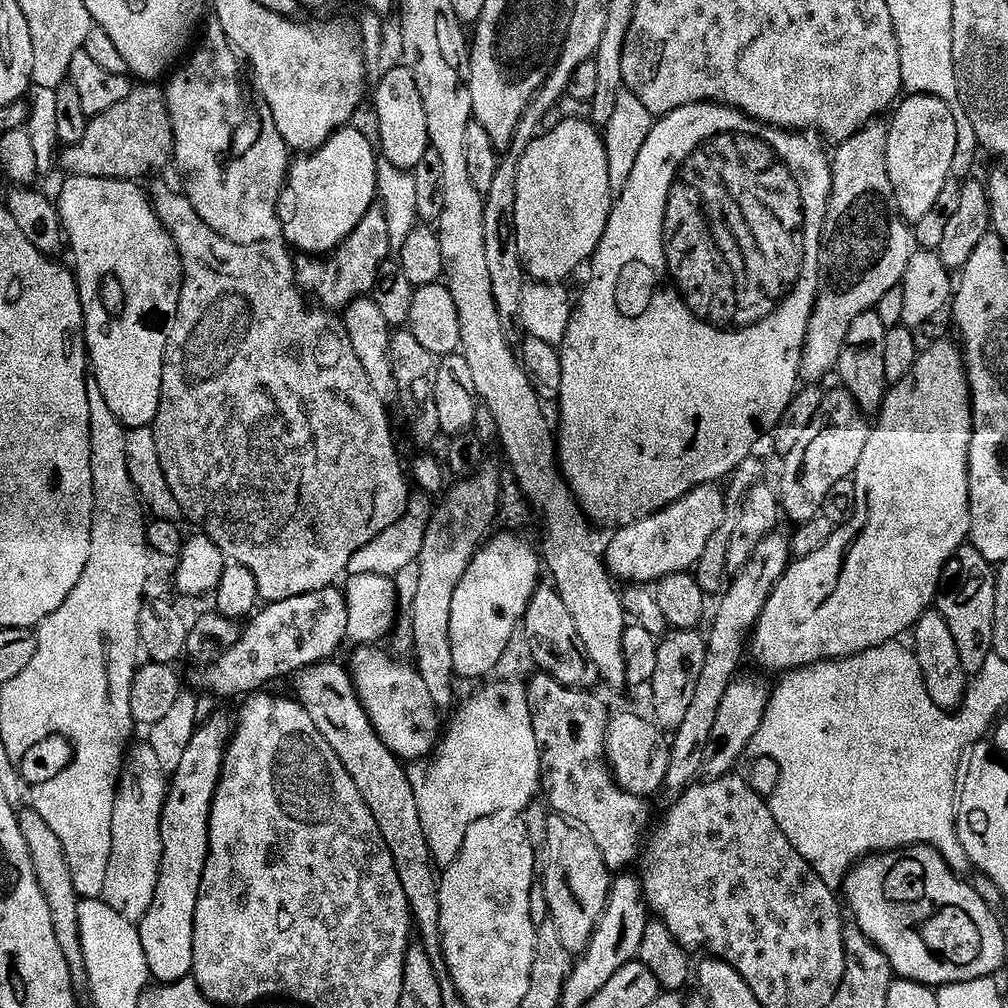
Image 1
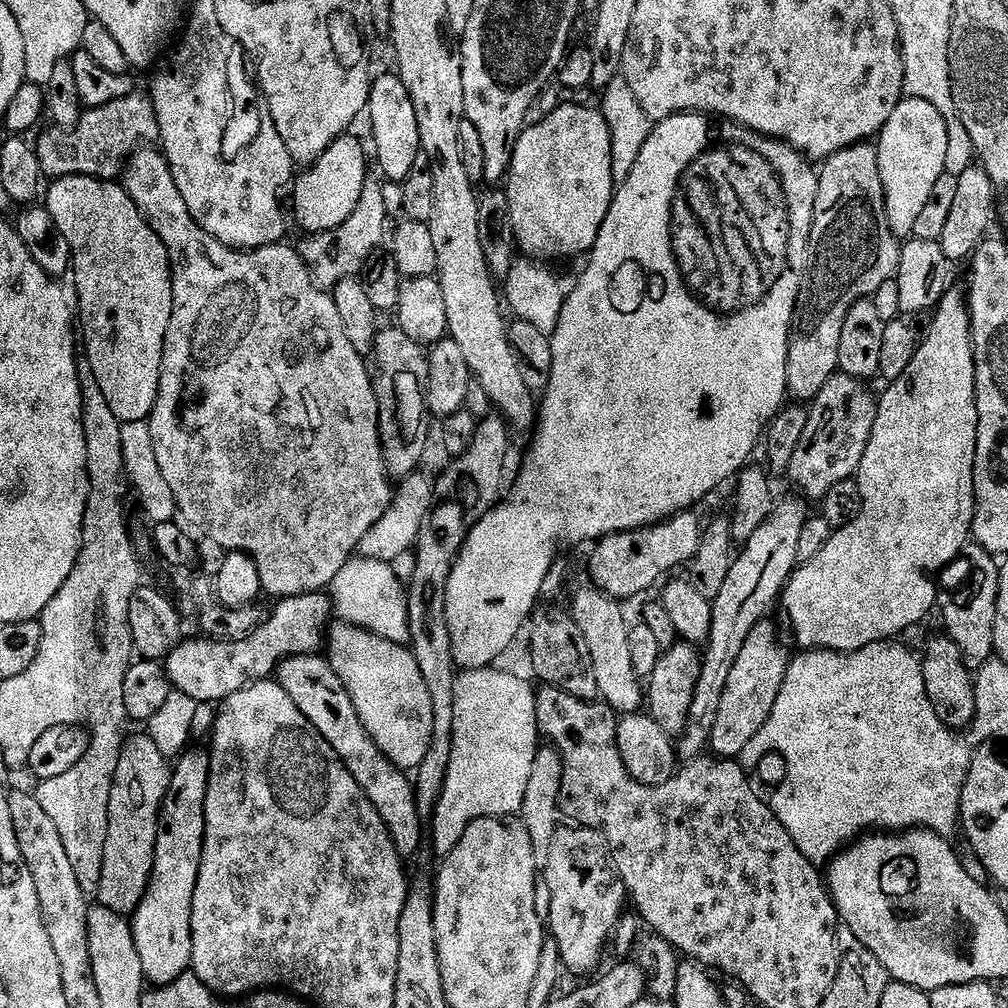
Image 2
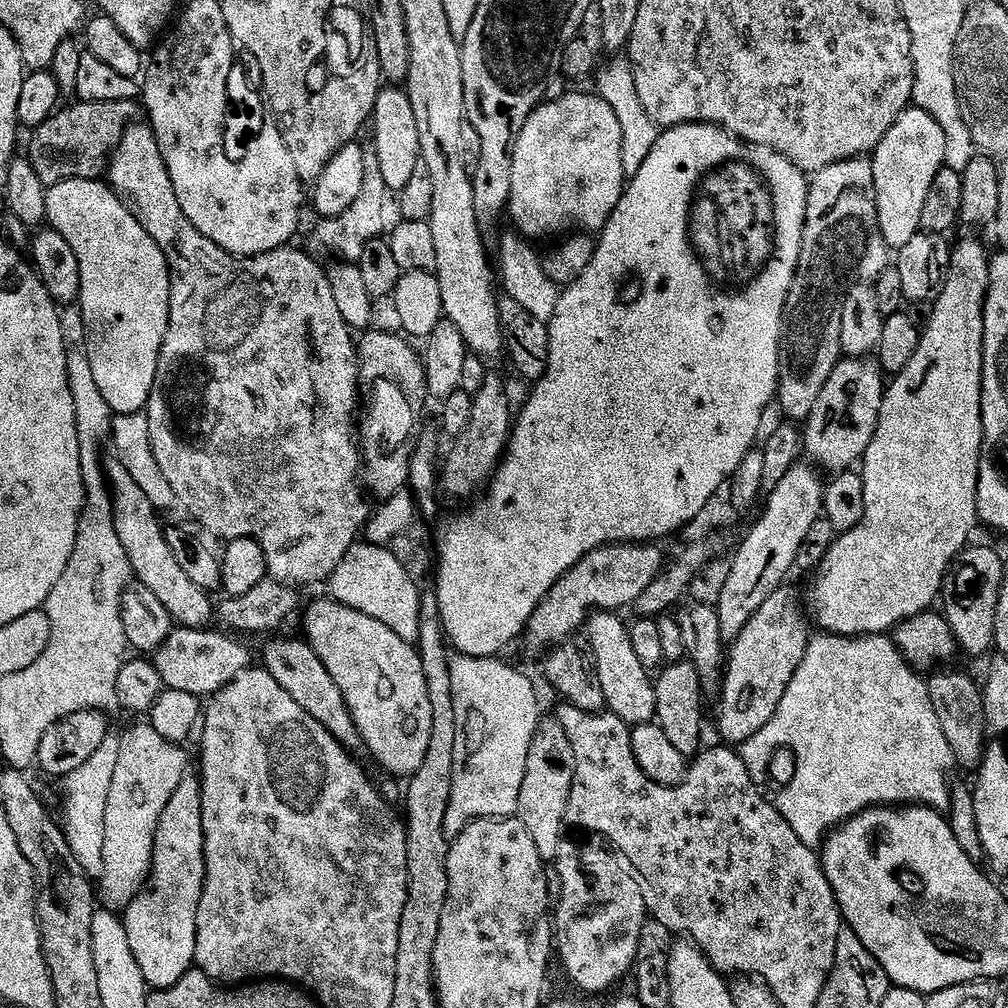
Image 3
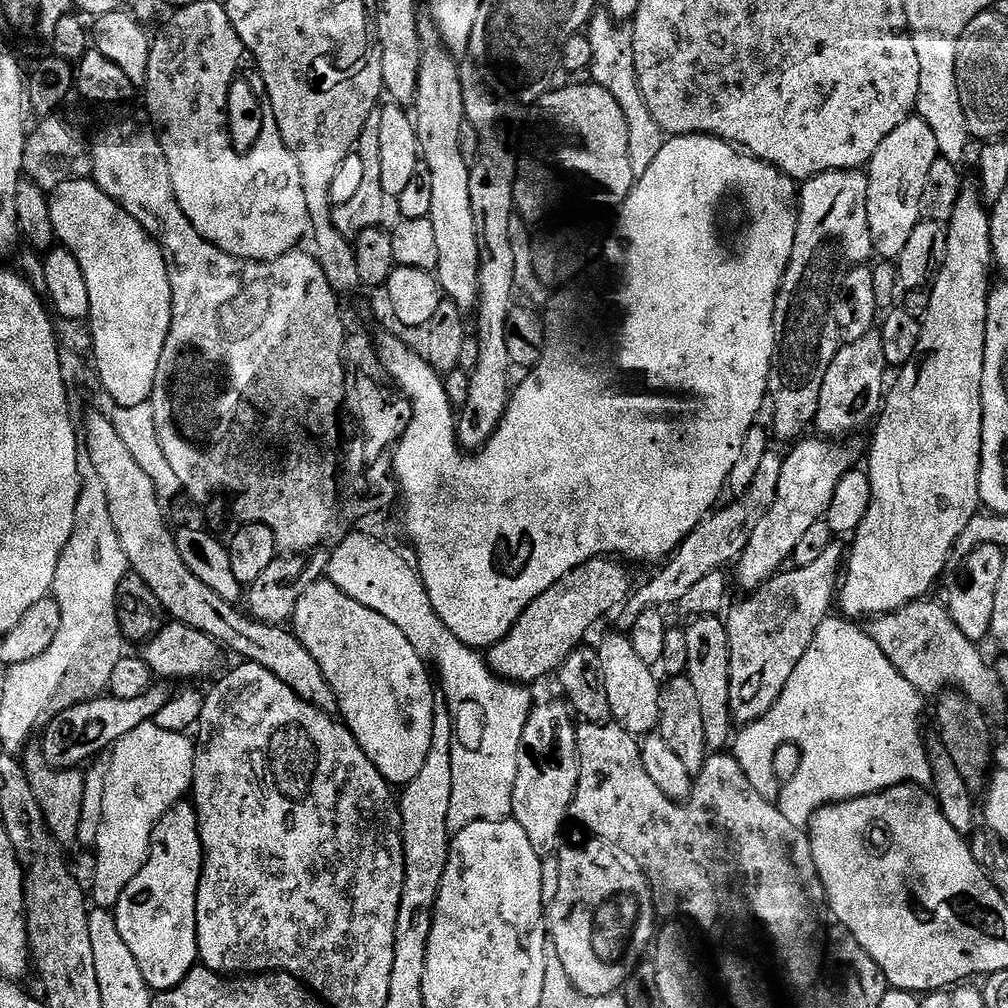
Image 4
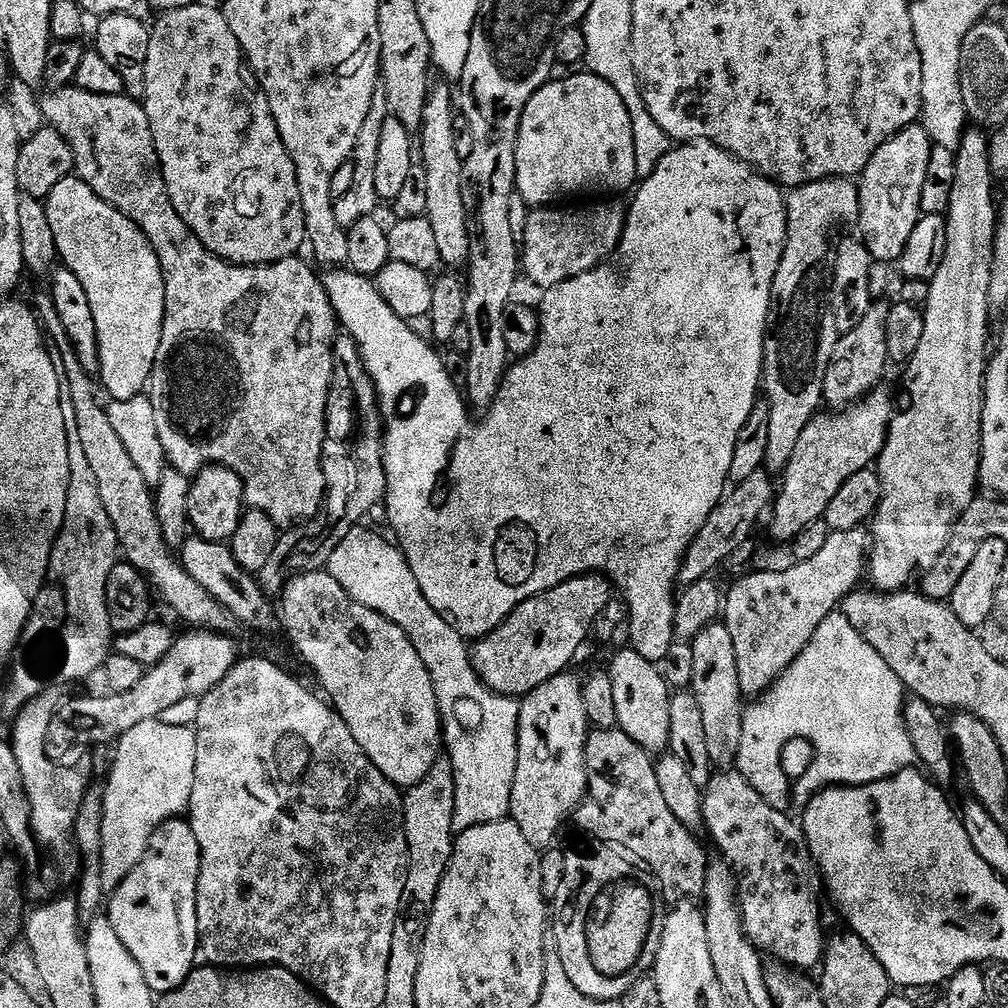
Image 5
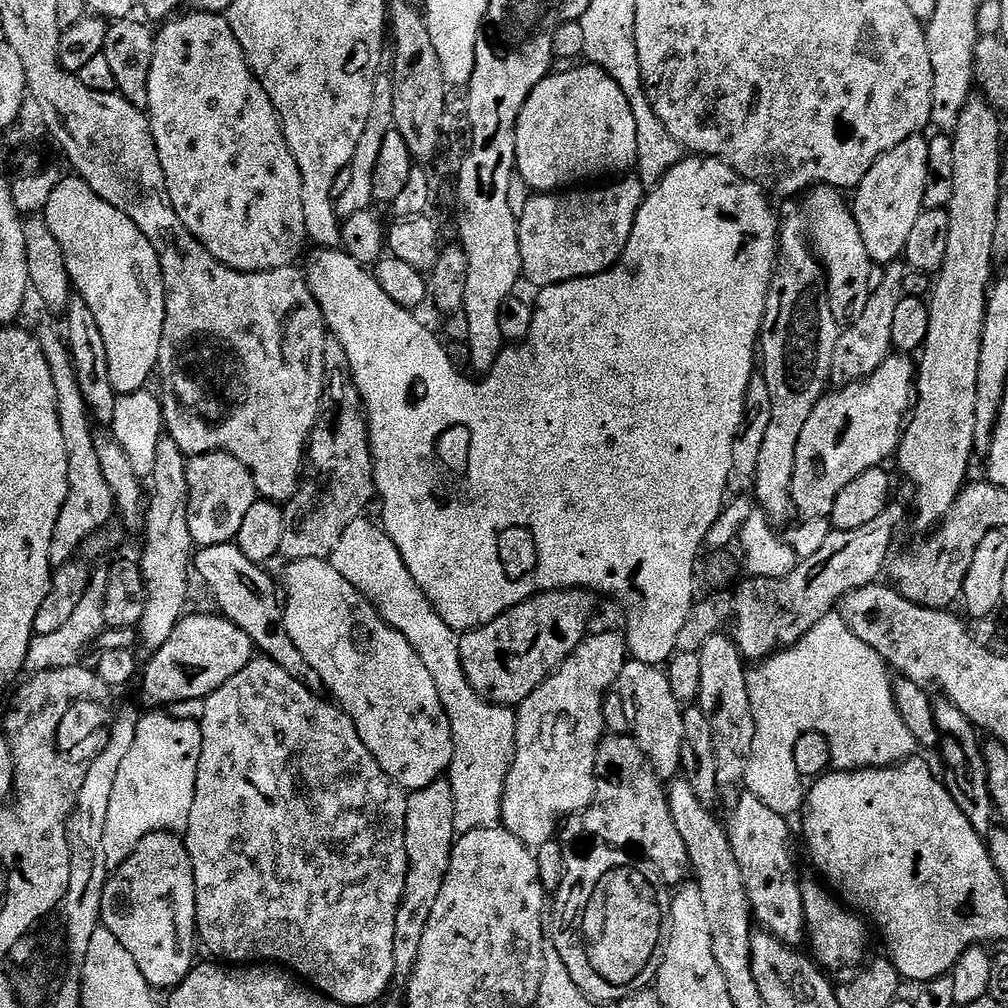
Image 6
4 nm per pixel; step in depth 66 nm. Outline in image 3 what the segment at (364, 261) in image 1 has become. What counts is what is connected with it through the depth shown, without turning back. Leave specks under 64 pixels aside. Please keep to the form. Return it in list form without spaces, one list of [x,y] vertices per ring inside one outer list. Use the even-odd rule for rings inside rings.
[[[374,150],[364,153],[362,166],[362,190],[354,198],[354,206],[342,210],[342,214],[330,216],[319,221],[320,225],[312,232],[306,251],[309,256],[324,262],[335,258],[340,262],[359,262],[366,242],[379,240],[385,235],[384,215],[388,212],[390,193],[386,181],[382,178],[382,169],[378,167],[378,154]],[[327,256],[332,256],[328,257]]]

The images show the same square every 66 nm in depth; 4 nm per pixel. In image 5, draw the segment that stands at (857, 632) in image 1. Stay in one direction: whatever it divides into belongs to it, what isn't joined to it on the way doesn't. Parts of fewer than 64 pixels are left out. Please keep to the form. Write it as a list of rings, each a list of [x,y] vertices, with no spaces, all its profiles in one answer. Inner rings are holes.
[[[984,130],[965,131],[960,147],[956,149],[956,169],[954,170],[954,190],[950,193],[950,206],[946,213],[948,225],[946,226],[946,254],[942,254],[942,266],[938,266],[938,274],[930,284],[930,296],[922,307],[924,314],[924,329],[922,330],[922,343],[918,350],[914,350],[914,358],[906,365],[908,373],[904,376],[904,388],[908,391],[908,409],[905,412],[897,411],[892,417],[888,427],[888,437],[884,448],[880,452],[878,461],[878,475],[880,477],[880,505],[876,514],[870,521],[870,555],[868,558],[867,575],[872,576],[871,587],[878,592],[894,593],[909,587],[912,579],[931,570],[938,562],[942,550],[946,550],[946,542],[950,542],[952,531],[960,516],[970,506],[970,502],[977,497],[980,484],[980,431],[982,430],[982,414],[984,413],[984,373],[986,361],[990,356],[990,340],[988,344],[988,316],[990,317],[990,274],[994,262],[994,238],[996,237],[996,217],[998,203],[996,192],[992,189],[994,175],[990,166],[988,153],[989,133]]]

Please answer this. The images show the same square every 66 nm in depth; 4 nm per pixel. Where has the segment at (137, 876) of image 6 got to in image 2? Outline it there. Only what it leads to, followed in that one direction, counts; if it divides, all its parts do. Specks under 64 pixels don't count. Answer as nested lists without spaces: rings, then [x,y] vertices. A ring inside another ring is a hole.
[[[195,746],[189,747],[175,761],[170,786],[166,790],[166,798],[160,807],[152,877],[142,902],[130,920],[133,942],[141,959],[145,981],[152,986],[174,982],[192,966],[192,903],[194,902],[194,892],[198,886],[202,846],[206,834],[206,794],[210,782],[211,765],[211,755],[205,749],[203,752],[202,749],[195,748]]]

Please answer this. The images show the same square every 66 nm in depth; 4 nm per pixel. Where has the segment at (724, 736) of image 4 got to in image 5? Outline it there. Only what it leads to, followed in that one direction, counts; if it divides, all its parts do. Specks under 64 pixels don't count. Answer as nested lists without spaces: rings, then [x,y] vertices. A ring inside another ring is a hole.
[[[723,622],[712,624],[690,641],[694,650],[694,678],[690,691],[702,706],[702,722],[706,725],[706,746],[713,765],[728,770],[735,765],[742,746],[745,697],[740,695],[738,658],[734,658],[734,641]]]

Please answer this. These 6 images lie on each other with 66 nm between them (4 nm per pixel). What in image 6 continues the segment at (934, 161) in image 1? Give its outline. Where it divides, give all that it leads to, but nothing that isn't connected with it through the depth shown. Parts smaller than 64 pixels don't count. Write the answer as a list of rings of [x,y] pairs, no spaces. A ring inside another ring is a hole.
[[[923,135],[898,142],[894,150],[882,154],[870,166],[866,178],[854,189],[856,201],[851,201],[852,216],[862,234],[866,254],[873,265],[887,266],[899,261],[910,238],[910,229],[924,211],[924,191],[928,177],[928,140]]]

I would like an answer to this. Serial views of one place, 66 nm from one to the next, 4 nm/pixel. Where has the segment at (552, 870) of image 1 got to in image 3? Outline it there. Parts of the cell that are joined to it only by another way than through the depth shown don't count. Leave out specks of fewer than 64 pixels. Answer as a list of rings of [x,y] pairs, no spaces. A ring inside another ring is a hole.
[[[578,842],[560,845],[554,865],[562,878],[561,900],[554,905],[554,948],[558,960],[564,963],[568,976],[584,992],[604,992],[612,988],[624,975],[633,971],[641,955],[640,935],[644,923],[649,923],[648,907],[642,898],[640,882],[636,878],[628,880],[628,872],[619,868],[604,846],[583,847]]]

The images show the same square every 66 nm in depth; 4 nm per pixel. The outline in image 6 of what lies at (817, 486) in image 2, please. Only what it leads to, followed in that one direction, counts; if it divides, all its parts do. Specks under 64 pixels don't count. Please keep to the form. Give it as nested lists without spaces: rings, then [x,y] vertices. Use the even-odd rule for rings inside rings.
[[[893,262],[887,265],[880,285],[869,291],[868,301],[862,309],[862,314],[858,314],[858,318],[841,331],[832,355],[833,385],[843,386],[865,380],[867,376],[874,374],[874,370],[878,370],[878,366],[882,366],[884,359],[893,351],[890,333],[898,302],[905,296],[902,286],[905,273],[906,268],[903,263]]]

